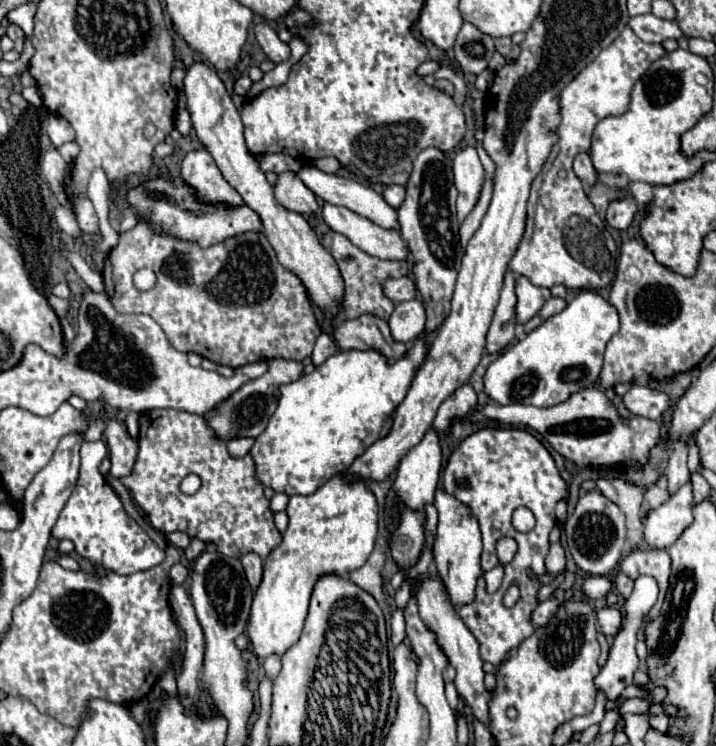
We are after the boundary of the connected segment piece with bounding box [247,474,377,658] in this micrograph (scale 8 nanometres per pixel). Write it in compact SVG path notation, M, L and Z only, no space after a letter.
M337 474L325 486L317 488L317 492L309 496L301 496L301 494L291 496L287 506L287 516L289 516L289 526L283 532L281 544L263 560L263 578L259 588L253 594L253 608L247 622L247 636L251 640L251 646L257 658L283 654L287 648L291 648L299 640L315 582L325 574L345 576L345 572L349 574L359 566L363 566L373 550L375 536L377 536L375 496L365 488L361 480L351 482L343 474Z

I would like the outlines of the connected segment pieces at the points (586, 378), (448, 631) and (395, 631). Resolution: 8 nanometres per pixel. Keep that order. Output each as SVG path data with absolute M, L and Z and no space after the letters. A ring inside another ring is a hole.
M581 290L563 312L545 320L517 344L507 346L507 350L489 364L485 392L499 404L515 402L547 408L565 402L573 392L595 384L603 368L605 346L617 328L617 308L595 290Z
M421 574L417 578L421 582L419 592L417 592L417 604L419 604L419 614L423 618L423 622L437 634L437 642L443 648L443 652L449 658L449 664L457 670L455 676L455 686L459 696L471 706L473 716L483 722L485 726L489 726L489 700L493 698L493 692L485 688L483 684L483 660L479 658L479 644L475 640L475 636L469 632L469 628L461 622L457 610L451 606L443 584L437 576L433 574Z
M395 608L393 618L391 618L391 642L397 646L405 638L405 620L403 620L403 610Z

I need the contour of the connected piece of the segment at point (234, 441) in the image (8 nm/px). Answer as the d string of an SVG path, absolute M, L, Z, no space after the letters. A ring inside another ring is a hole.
M231 438L227 442L227 448L229 448L229 454L235 456L235 458L241 458L249 452L249 448L253 446L253 440L255 438Z

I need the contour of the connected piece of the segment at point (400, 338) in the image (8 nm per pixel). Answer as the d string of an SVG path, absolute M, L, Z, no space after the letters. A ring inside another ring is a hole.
M413 298L395 306L389 318L391 336L397 342L411 342L413 338L421 336L425 330L425 306L421 300Z

